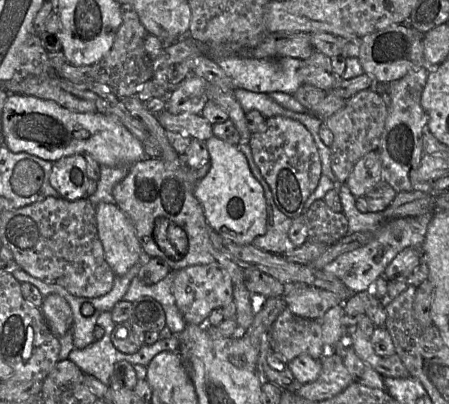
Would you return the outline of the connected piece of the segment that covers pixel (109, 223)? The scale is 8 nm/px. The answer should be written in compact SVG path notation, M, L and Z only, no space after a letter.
M100 202L95 212L105 259L115 276L124 275L143 254L134 224L116 203Z

